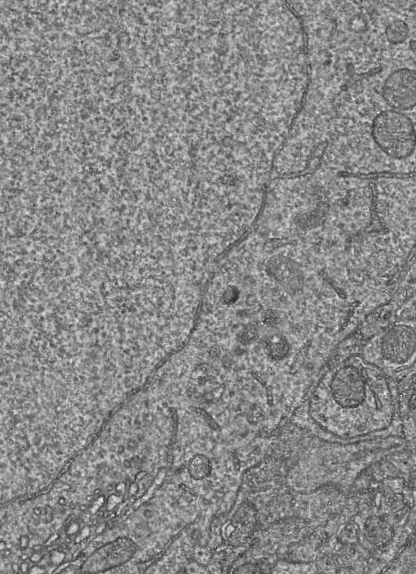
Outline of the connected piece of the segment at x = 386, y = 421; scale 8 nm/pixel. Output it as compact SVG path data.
M360 354L351 356L323 376L311 397L309 413L321 427L341 438L351 438L384 429L390 425L394 413L386 376L377 366L367 363Z

